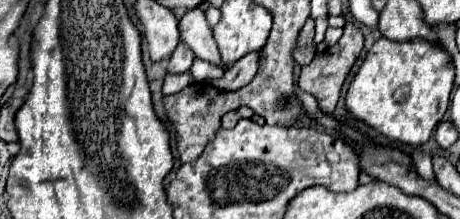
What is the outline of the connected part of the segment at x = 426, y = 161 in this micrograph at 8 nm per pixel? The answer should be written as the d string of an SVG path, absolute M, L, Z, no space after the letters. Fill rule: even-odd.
M414 152L412 154L414 156L414 162L418 164L418 174L424 178L424 180L436 180L434 178L434 170L432 170L432 156L428 156L428 154L424 154L424 152Z

